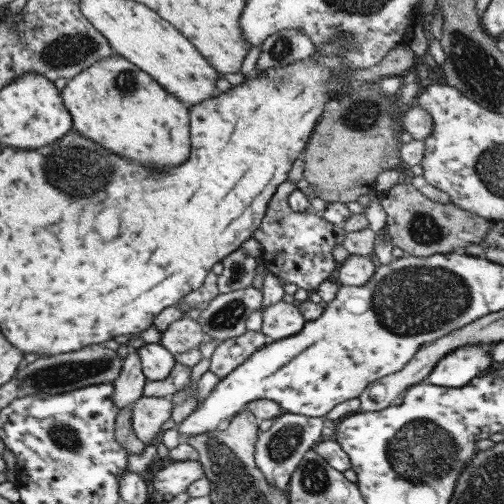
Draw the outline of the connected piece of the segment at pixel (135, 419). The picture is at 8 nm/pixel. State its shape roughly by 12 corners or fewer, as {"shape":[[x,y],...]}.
{"shape":[[140,397],[131,406],[134,434],[159,445],[171,398]]}

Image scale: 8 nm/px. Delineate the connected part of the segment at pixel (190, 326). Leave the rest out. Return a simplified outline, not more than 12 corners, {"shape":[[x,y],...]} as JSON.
{"shape":[[195,316],[162,332],[160,344],[175,356],[205,340]]}

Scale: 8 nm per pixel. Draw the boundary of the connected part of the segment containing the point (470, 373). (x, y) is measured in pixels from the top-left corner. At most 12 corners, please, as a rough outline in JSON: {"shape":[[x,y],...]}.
{"shape":[[488,345],[457,348],[427,376],[461,387],[493,362]]}

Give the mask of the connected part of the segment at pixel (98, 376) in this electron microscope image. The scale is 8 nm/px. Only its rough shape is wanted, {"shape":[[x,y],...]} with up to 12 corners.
{"shape":[[100,344],[17,368],[17,396],[112,383],[123,361]]}

